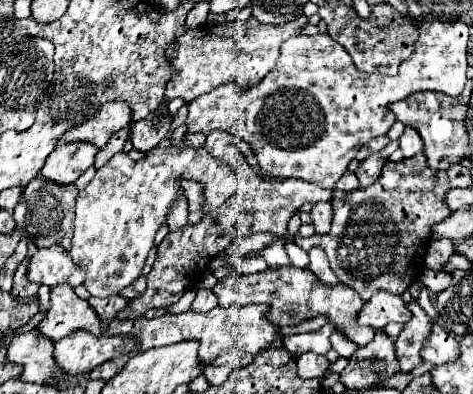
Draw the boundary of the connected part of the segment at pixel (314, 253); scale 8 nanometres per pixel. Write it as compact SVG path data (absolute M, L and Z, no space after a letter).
M315 246L309 250L309 268L311 272L321 280L321 282L327 282L327 286L331 284L339 284L339 280L335 278L333 270L329 268L329 260L327 260L327 254L323 248Z

